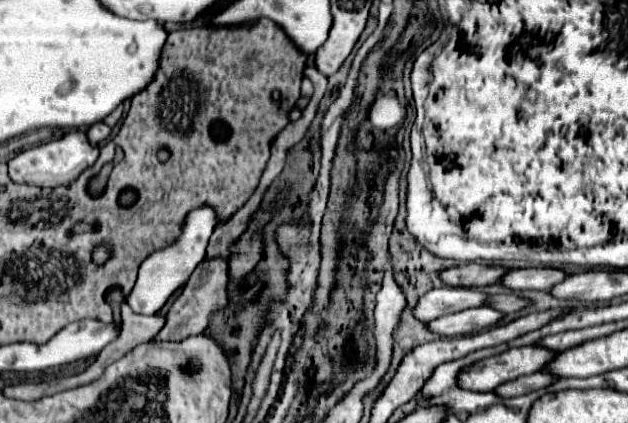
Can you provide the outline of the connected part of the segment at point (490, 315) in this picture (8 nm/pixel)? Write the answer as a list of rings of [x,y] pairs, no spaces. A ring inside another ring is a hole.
[[[480,306],[480,308],[470,308],[464,312],[440,316],[432,322],[428,322],[428,328],[432,328],[440,336],[468,336],[476,334],[484,328],[496,326],[506,314],[490,308],[490,306]]]

